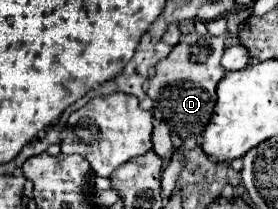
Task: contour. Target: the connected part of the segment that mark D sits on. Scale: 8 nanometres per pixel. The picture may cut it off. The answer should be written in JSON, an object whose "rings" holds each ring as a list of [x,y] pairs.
{"rings":[[[184,35],[170,55],[156,65],[156,75],[148,81],[148,97],[154,101],[154,119],[166,123],[170,131],[176,133],[182,141],[188,137],[200,139],[206,125],[210,123],[216,105],[216,85],[226,75],[224,67],[220,65],[224,41],[224,37],[212,35]]]}

